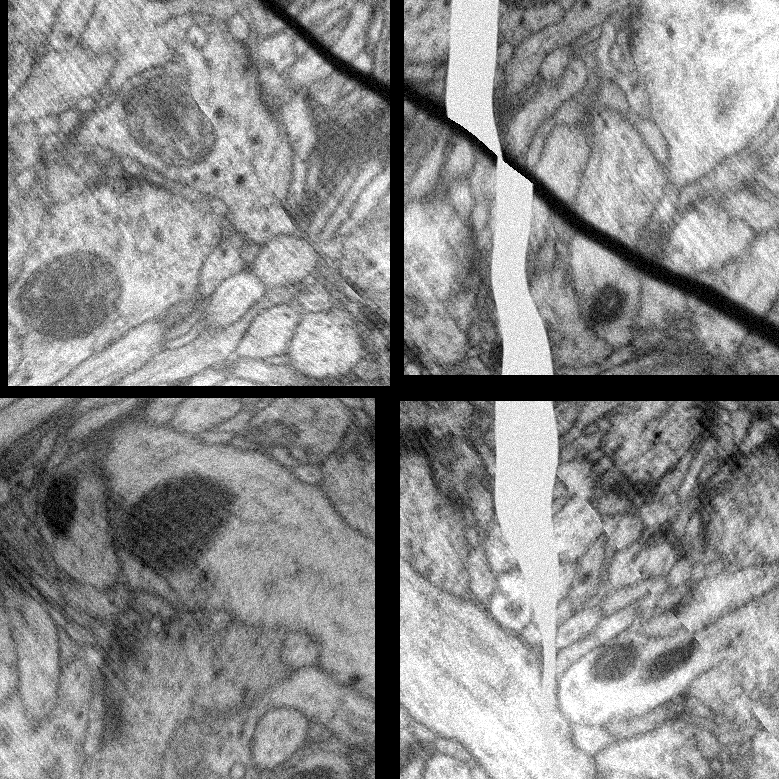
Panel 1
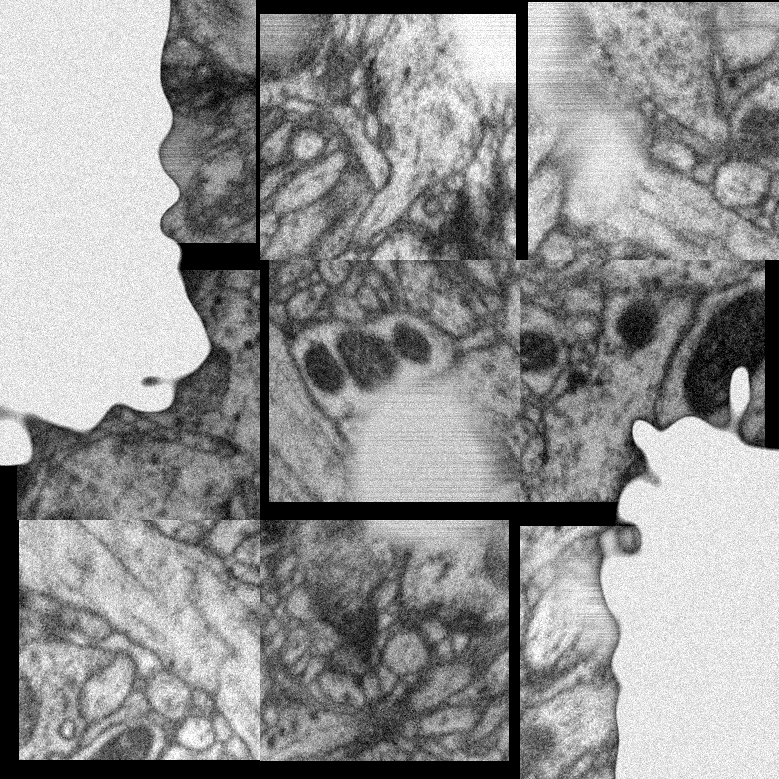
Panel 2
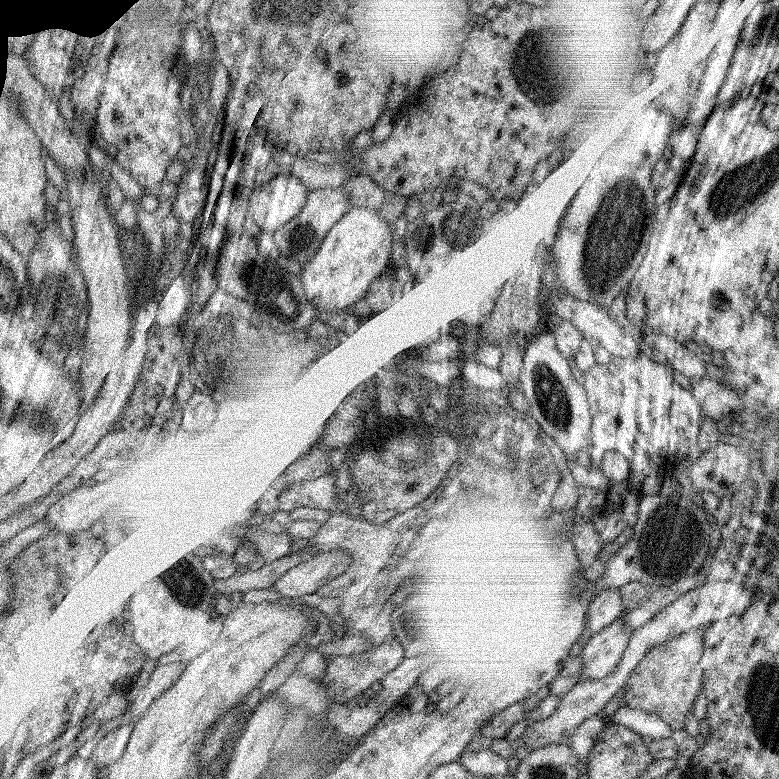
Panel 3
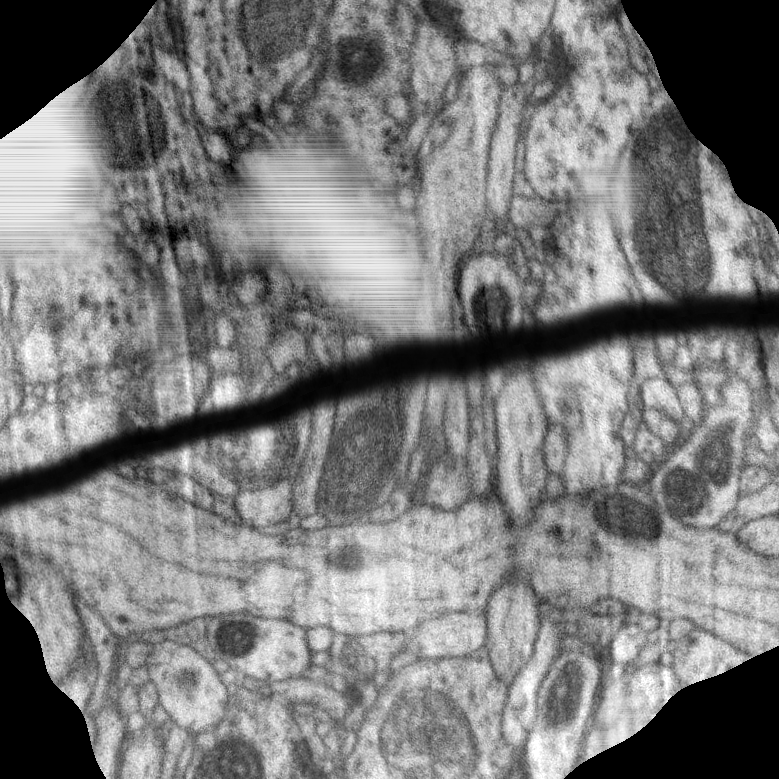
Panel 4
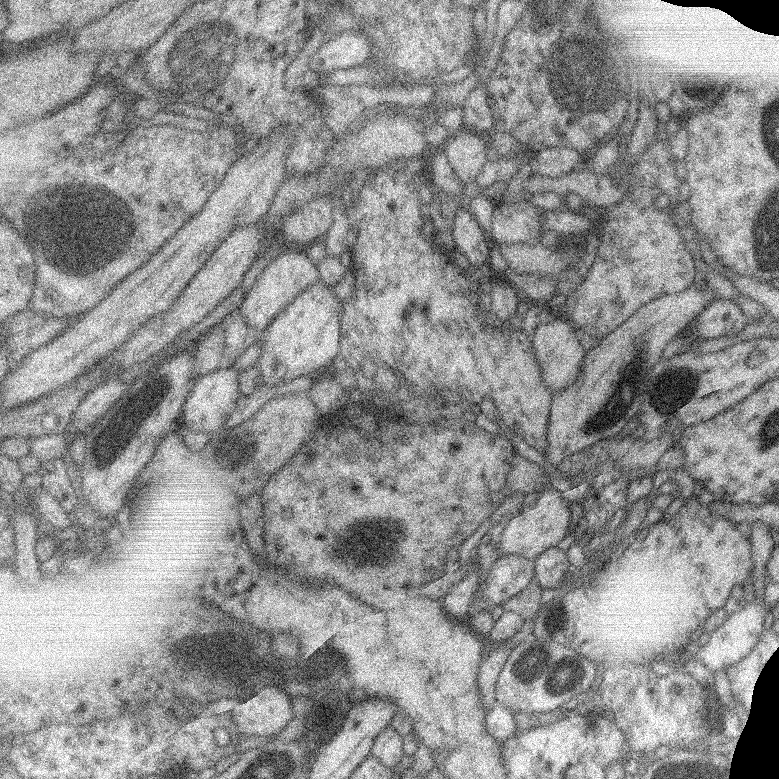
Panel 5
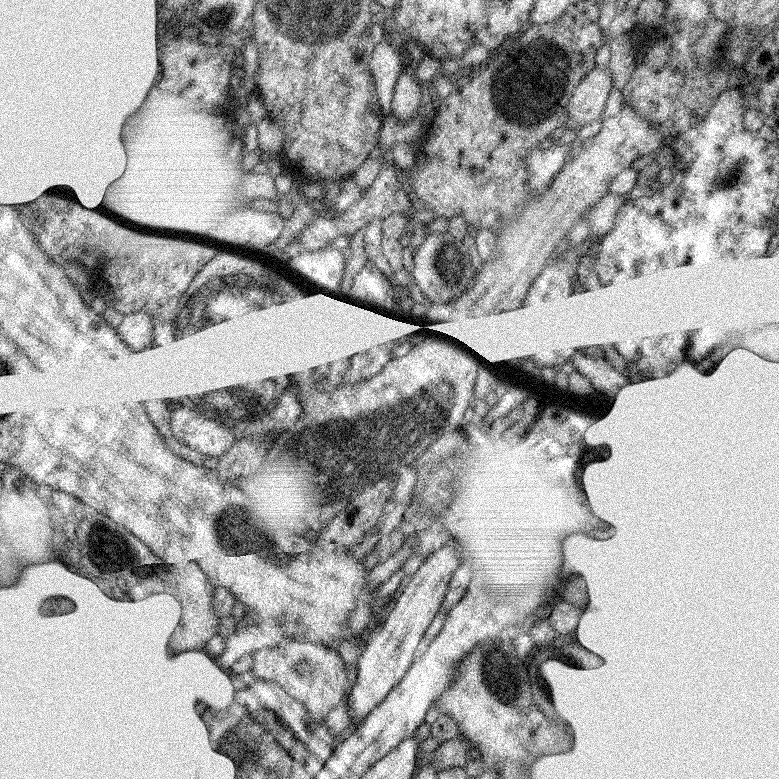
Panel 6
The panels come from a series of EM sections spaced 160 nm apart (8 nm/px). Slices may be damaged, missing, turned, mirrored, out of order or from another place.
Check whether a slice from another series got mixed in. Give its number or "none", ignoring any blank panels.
none

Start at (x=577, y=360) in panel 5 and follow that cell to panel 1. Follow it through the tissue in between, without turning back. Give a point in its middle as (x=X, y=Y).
(x=608, y=292)

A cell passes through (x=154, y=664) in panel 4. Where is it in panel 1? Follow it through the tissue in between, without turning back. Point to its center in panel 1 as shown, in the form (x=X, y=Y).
(x=32, y=620)

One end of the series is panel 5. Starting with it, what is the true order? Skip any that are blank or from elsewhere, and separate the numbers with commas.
5, 1, 2, 4, 6, 3

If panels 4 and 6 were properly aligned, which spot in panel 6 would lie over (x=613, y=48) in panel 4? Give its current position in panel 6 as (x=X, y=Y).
(x=750, y=197)

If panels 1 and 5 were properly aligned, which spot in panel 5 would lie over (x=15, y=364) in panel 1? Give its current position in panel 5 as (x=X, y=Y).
(x=22, y=293)

